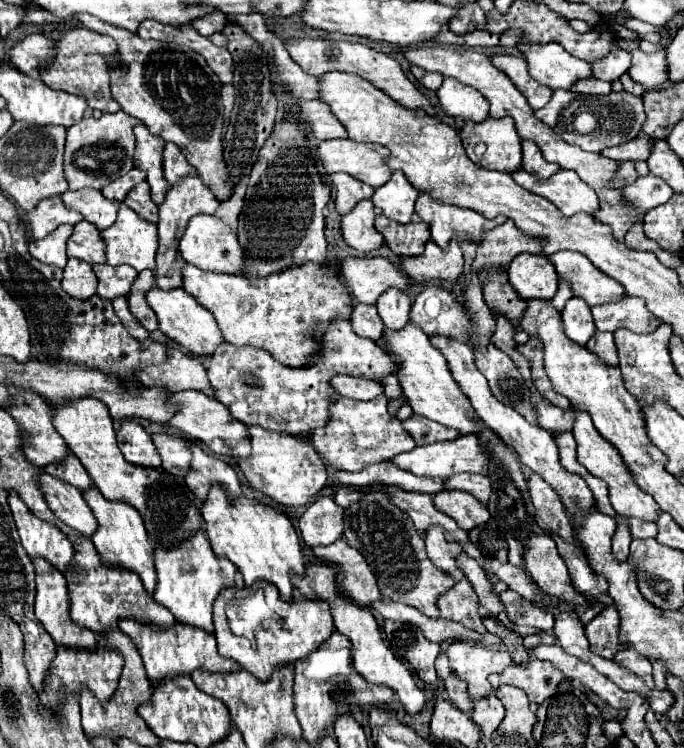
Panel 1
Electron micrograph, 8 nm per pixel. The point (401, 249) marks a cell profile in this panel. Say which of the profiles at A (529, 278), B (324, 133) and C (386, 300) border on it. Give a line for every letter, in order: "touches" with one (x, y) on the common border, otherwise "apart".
A: apart
B: apart
C: apart

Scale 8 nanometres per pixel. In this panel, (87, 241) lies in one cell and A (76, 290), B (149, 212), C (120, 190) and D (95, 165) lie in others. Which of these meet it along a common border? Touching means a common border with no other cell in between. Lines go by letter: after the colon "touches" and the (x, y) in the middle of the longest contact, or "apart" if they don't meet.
A: touches (81, 259)
B: apart
C: apart
D: apart

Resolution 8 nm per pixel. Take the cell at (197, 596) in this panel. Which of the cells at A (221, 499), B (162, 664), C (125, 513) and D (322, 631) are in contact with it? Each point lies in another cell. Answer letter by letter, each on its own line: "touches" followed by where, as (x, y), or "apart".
A: touches (215, 552)
B: touches (194, 626)
C: touches (155, 570)
D: touches (214, 603)

